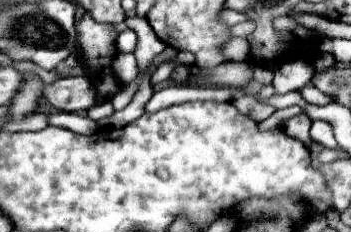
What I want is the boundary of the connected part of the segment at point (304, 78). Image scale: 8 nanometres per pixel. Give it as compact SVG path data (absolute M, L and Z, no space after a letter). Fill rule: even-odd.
M291 59L291 61L281 63L281 67L275 71L275 79L273 79L275 95L297 91L297 89L309 85L313 71L315 71L313 65L305 59Z

